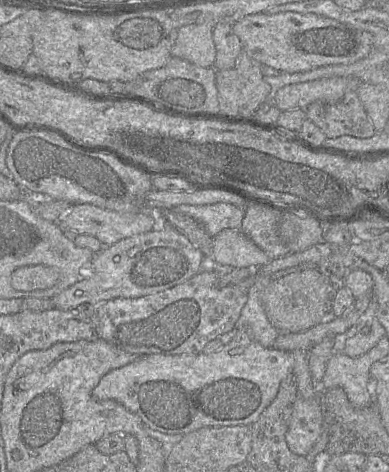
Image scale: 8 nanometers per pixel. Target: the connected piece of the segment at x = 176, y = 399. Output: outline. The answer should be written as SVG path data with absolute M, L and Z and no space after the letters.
M237 325L219 337L224 346L210 354L140 355L131 363L105 374L93 389L92 396L121 403L138 415L146 426L165 434L185 435L204 427L250 426L275 399L281 382L291 376L291 354L263 347L246 329Z

